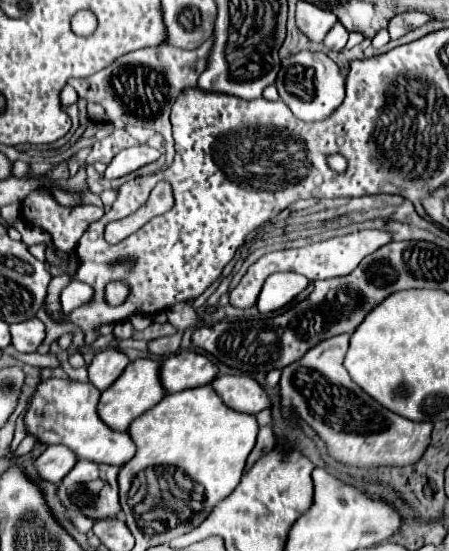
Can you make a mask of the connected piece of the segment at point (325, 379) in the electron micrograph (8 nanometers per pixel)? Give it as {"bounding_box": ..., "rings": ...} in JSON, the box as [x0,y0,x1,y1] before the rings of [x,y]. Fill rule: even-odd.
{"bounding_box":[280,336,432,466],"rings":[[[332,336],[330,340],[324,340],[322,344],[310,348],[302,360],[296,360],[294,364],[288,364],[288,368],[282,370],[280,378],[280,396],[284,404],[284,414],[292,418],[290,408],[298,412],[298,416],[310,424],[318,436],[328,444],[328,452],[334,460],[350,466],[406,466],[414,464],[420,460],[422,452],[430,444],[430,432],[432,424],[430,422],[412,422],[408,418],[402,418],[384,406],[380,406],[374,398],[370,398],[358,384],[352,382],[348,376],[342,360],[348,350],[348,340],[350,336]]]}

